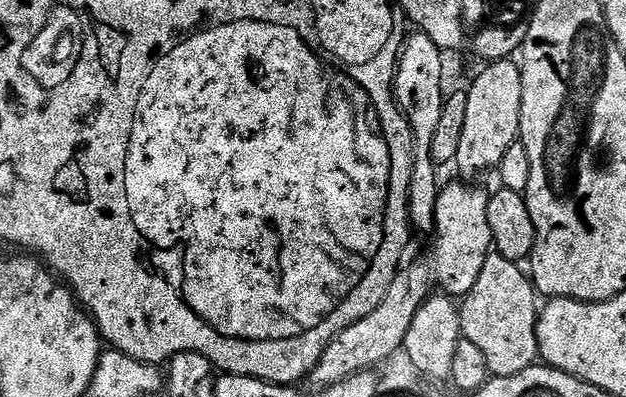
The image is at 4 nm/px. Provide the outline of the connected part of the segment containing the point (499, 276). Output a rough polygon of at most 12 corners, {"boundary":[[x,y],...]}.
{"boundary":[[497,252],[458,307],[494,377],[536,365],[537,291]]}

